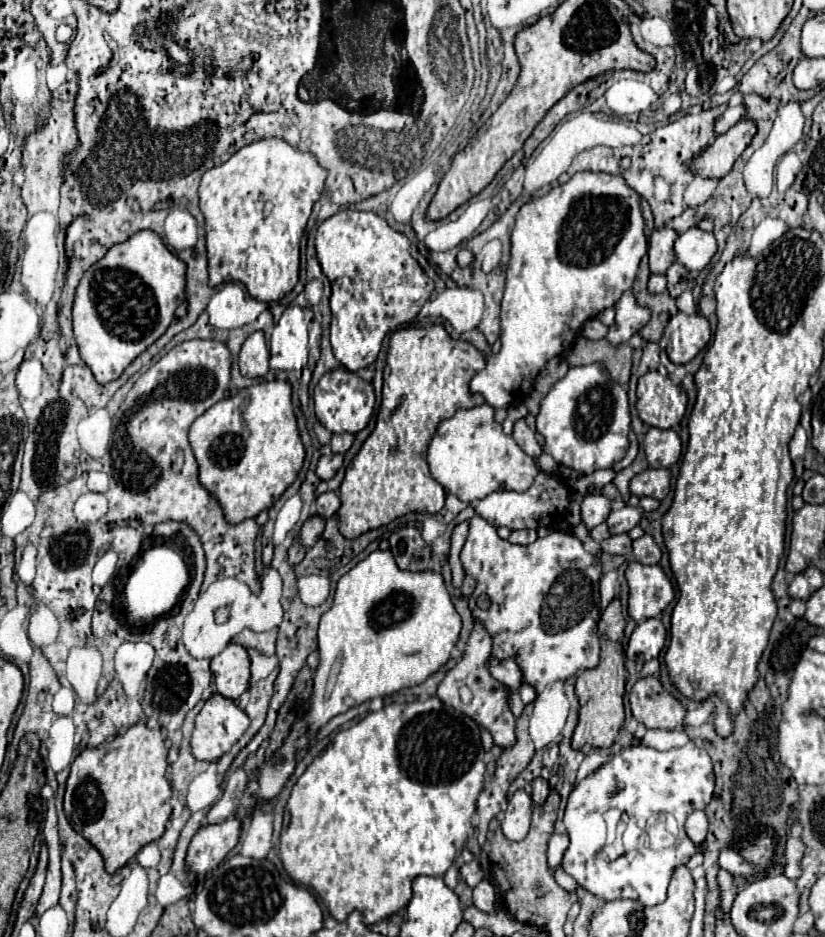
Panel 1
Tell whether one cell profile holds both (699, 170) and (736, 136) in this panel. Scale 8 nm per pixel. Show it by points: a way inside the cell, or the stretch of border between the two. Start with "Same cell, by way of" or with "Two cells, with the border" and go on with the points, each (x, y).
Same cell, by way of (734, 136)

